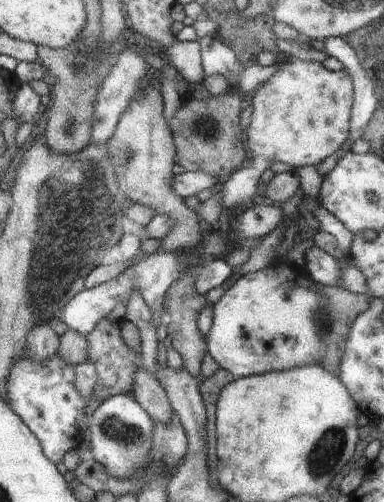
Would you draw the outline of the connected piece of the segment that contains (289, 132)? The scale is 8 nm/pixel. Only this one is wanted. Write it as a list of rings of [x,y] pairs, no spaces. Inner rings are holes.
[[[290,57],[287,62],[284,64],[280,64],[279,70],[275,72],[275,74],[263,83],[258,89],[255,91],[255,95],[252,97],[252,107],[253,113],[251,117],[251,123],[249,128],[246,129],[247,137],[248,137],[248,145],[250,151],[252,151],[252,165],[247,168],[242,168],[240,171],[236,171],[235,174],[232,174],[230,179],[225,181],[221,181],[218,186],[218,190],[221,193],[221,204],[223,205],[223,212],[227,213],[227,211],[231,211],[233,208],[237,207],[240,203],[252,201],[251,197],[257,193],[258,183],[260,182],[260,176],[262,173],[269,168],[270,162],[284,162],[288,164],[291,169],[295,170],[297,168],[301,168],[302,166],[314,166],[321,167],[322,161],[326,159],[326,157],[330,157],[333,153],[339,150],[340,145],[346,141],[346,135],[349,135],[348,131],[348,121],[351,121],[351,107],[354,105],[353,103],[353,85],[351,82],[351,77],[348,75],[346,70],[341,70],[337,72],[329,71],[326,69],[324,64],[320,62],[307,62],[304,60],[299,60],[296,58]]]

